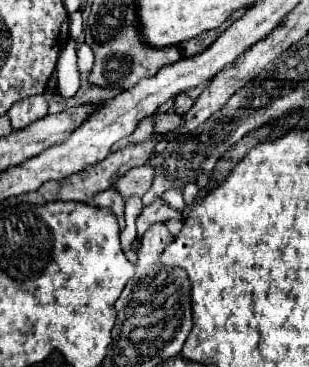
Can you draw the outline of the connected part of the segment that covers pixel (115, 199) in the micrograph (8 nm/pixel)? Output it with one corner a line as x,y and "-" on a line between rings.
109,188
109,190
105,190
105,192
99,192
99,194
95,196
95,206
111,210
111,212
117,216
119,228
121,228
121,230
125,228
125,220
123,220
123,198
121,198
121,194
119,194
117,190

